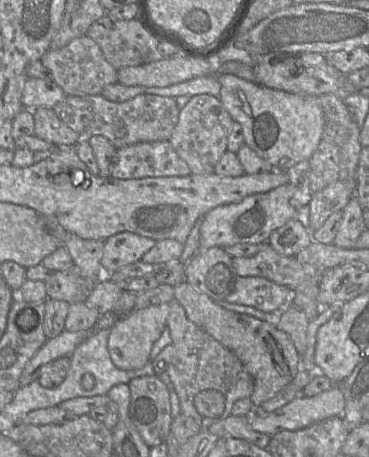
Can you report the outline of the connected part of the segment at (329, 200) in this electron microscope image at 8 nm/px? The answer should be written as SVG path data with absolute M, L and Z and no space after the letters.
M340 179L313 193L308 205L310 232L319 229L331 214L341 212L350 199L351 188Z

